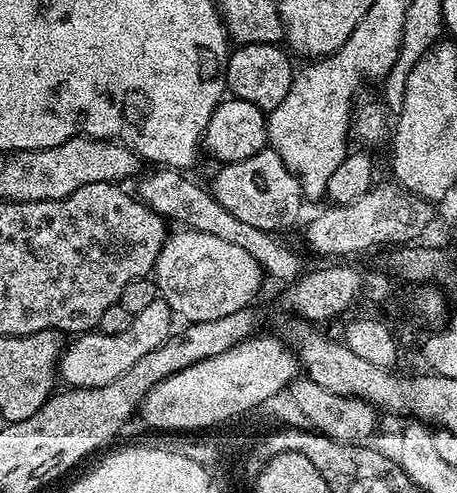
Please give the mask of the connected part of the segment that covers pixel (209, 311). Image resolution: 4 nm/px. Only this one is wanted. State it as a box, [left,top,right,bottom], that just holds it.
[152,229,264,324]

